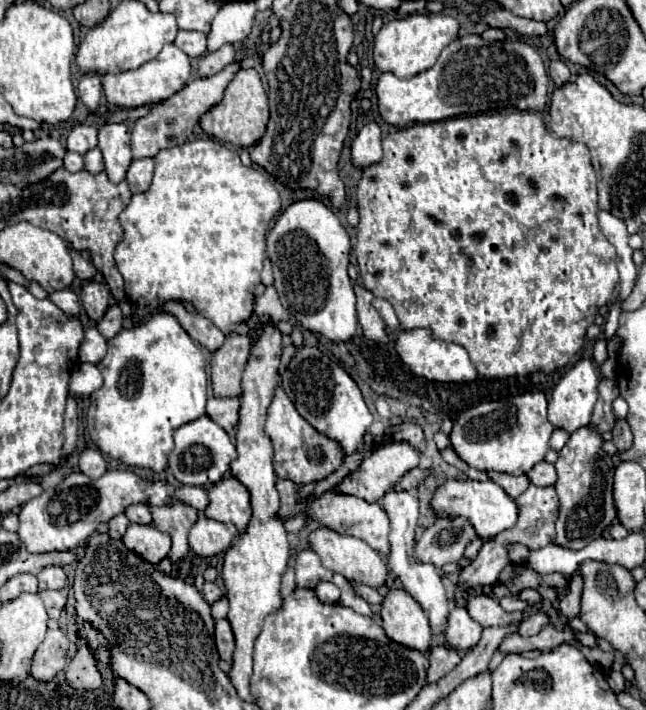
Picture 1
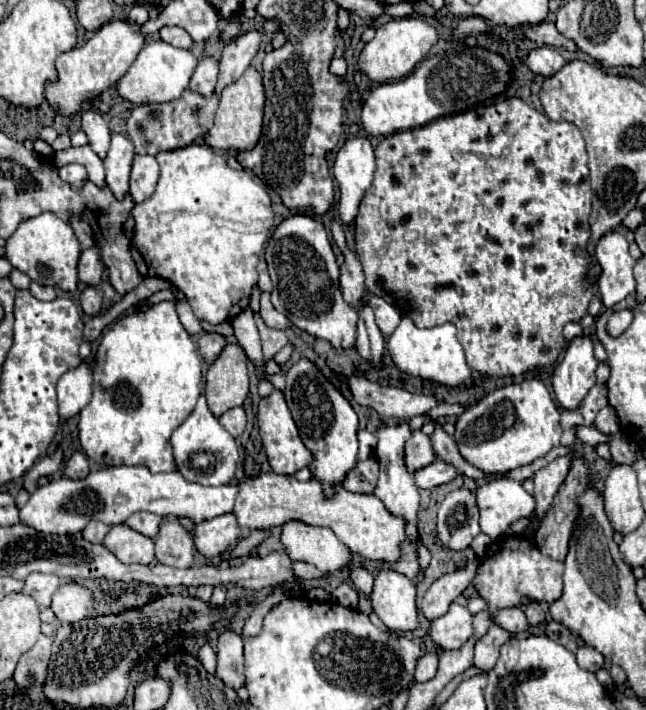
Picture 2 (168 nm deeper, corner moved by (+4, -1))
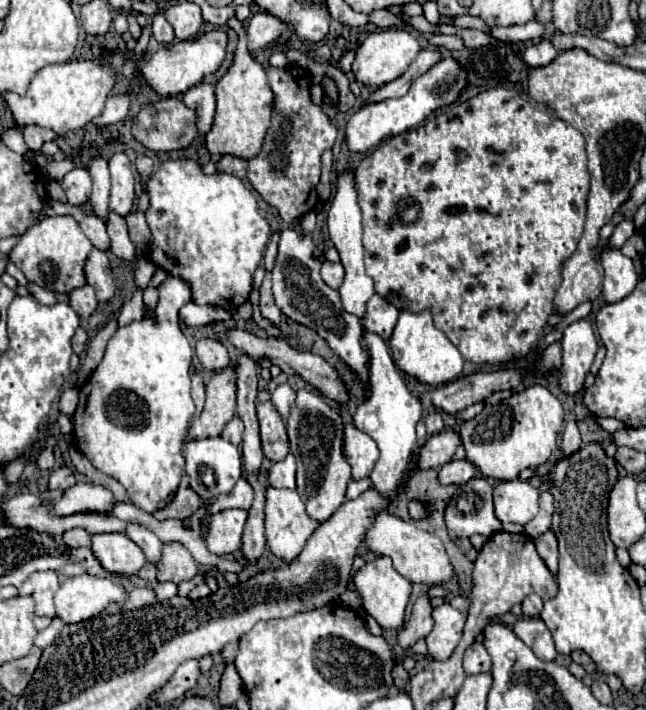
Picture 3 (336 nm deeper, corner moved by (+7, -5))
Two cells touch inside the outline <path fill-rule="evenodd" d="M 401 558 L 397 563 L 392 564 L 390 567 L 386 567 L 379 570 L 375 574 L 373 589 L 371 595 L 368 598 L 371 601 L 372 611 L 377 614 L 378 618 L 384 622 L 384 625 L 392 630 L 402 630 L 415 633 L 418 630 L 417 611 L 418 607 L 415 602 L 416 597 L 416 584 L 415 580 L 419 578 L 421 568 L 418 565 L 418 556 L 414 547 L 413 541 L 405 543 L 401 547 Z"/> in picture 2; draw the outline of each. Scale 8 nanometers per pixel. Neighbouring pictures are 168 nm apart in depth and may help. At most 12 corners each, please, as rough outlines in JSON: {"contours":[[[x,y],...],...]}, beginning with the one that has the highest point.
{"contours":[[[413,541],[401,547],[401,558],[390,567],[416,580],[422,571]],[[391,567],[368,598],[392,630],[418,630],[415,580]]]}

